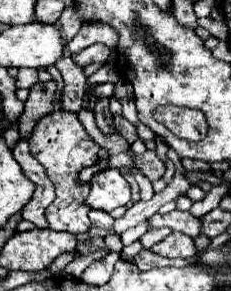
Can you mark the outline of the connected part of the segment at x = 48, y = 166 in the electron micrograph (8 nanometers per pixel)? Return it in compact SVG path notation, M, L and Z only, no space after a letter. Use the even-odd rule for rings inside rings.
M55 111L47 117L43 117L29 141L31 155L45 167L47 177L51 179L55 187L55 199L53 203L45 209L45 217L49 221L49 227L55 231L67 231L67 233L85 233L89 231L89 207L83 203L83 199L89 195L89 185L79 185L77 183L77 173L85 167L91 167L97 163L97 153L99 145L87 135L85 127L79 123L75 113L69 111Z

